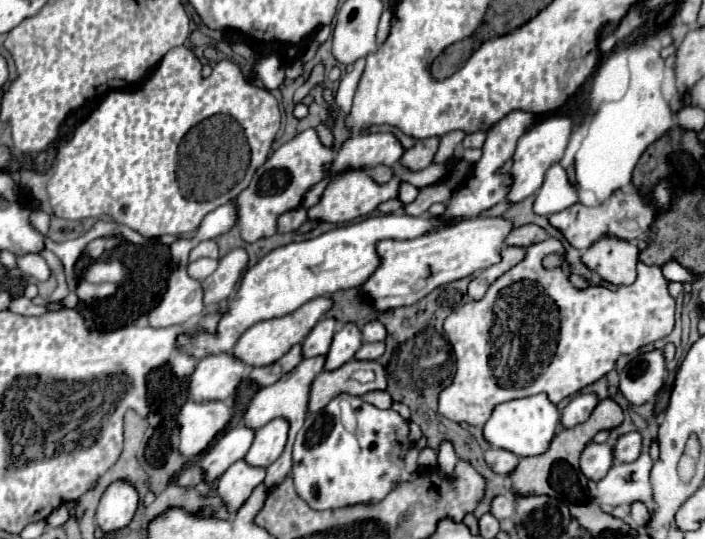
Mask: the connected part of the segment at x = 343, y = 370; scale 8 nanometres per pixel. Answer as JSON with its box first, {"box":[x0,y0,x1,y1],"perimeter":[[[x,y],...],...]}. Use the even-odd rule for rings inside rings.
{"box":[307,359,387,413],"perimeter":[[[351,359],[343,367],[339,367],[335,371],[323,371],[315,377],[315,381],[311,383],[311,391],[309,391],[307,411],[309,413],[321,411],[333,397],[337,397],[341,393],[365,395],[367,391],[375,391],[375,389],[387,391],[387,379],[381,371],[381,365],[377,361]],[[359,369],[371,369],[375,373],[375,379],[369,383],[361,383],[361,381],[353,379],[353,373]]]}

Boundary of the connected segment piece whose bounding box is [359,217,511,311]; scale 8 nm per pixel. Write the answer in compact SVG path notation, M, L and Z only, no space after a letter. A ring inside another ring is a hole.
M471 217L465 221L459 221L457 225L449 225L437 231L429 231L421 237L415 239L385 239L377 243L377 255L379 255L379 267L375 269L375 273L359 287L359 291L377 307L377 311L389 311L395 307L405 307L405 305L415 305L419 303L425 295L429 295L435 287L451 283L455 279L463 279L469 277L477 271L483 271L491 265L495 265L497 261L501 261L501 247L503 247L503 239L507 237L511 229L511 223L501 219L501 217Z

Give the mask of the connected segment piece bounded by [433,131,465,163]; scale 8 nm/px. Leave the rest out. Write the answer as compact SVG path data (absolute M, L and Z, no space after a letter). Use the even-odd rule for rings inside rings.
M451 131L451 133L443 135L441 141L439 141L439 149L435 153L433 163L445 163L445 161L449 161L453 157L453 153L455 153L455 147L463 141L463 137L465 137L465 131Z

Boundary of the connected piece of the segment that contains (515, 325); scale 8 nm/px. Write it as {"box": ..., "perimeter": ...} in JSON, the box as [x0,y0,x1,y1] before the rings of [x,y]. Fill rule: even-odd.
{"box":[439,237,675,427],"perimeter":[[[549,237],[541,243],[535,243],[535,245],[529,245],[525,249],[525,259],[521,263],[517,263],[515,267],[511,267],[507,273],[503,273],[499,279],[493,281],[493,285],[489,287],[489,291],[485,293],[483,299],[479,301],[469,301],[465,303],[461,309],[453,311],[447,319],[445,319],[445,333],[451,341],[451,347],[453,347],[453,353],[455,353],[455,363],[457,363],[457,371],[453,375],[453,381],[451,385],[447,385],[441,393],[439,393],[439,413],[449,417],[451,421],[457,421],[457,423],[467,423],[471,427],[479,427],[483,425],[493,407],[499,405],[499,403],[505,403],[505,401],[511,401],[511,399],[519,399],[519,397],[529,397],[529,395],[537,395],[537,393],[545,393],[549,397],[551,403],[559,403],[563,401],[565,397],[571,397],[575,395],[577,391],[581,391],[583,387],[595,383],[597,379],[601,379],[605,373],[609,373],[613,367],[615,367],[615,361],[619,355],[627,355],[627,353],[633,353],[637,351],[639,347],[647,345],[647,343],[653,343],[657,339],[663,339],[667,337],[671,331],[673,331],[673,323],[675,323],[675,299],[667,293],[667,279],[663,277],[663,271],[661,267],[655,267],[655,265],[645,265],[645,263],[639,263],[639,275],[637,275],[637,281],[633,285],[627,285],[627,287],[619,287],[617,291],[609,291],[605,287],[587,287],[585,291],[579,291],[575,289],[565,271],[561,267],[555,267],[555,269],[545,269],[543,267],[543,259],[545,255],[549,253],[563,253],[563,245],[555,239],[555,237]]]}

